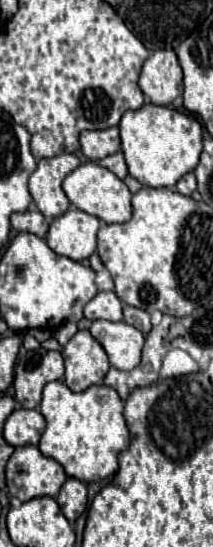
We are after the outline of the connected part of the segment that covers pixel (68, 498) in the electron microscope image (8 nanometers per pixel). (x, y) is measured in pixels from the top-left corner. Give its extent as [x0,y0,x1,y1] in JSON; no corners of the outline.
[56,478,88,524]

